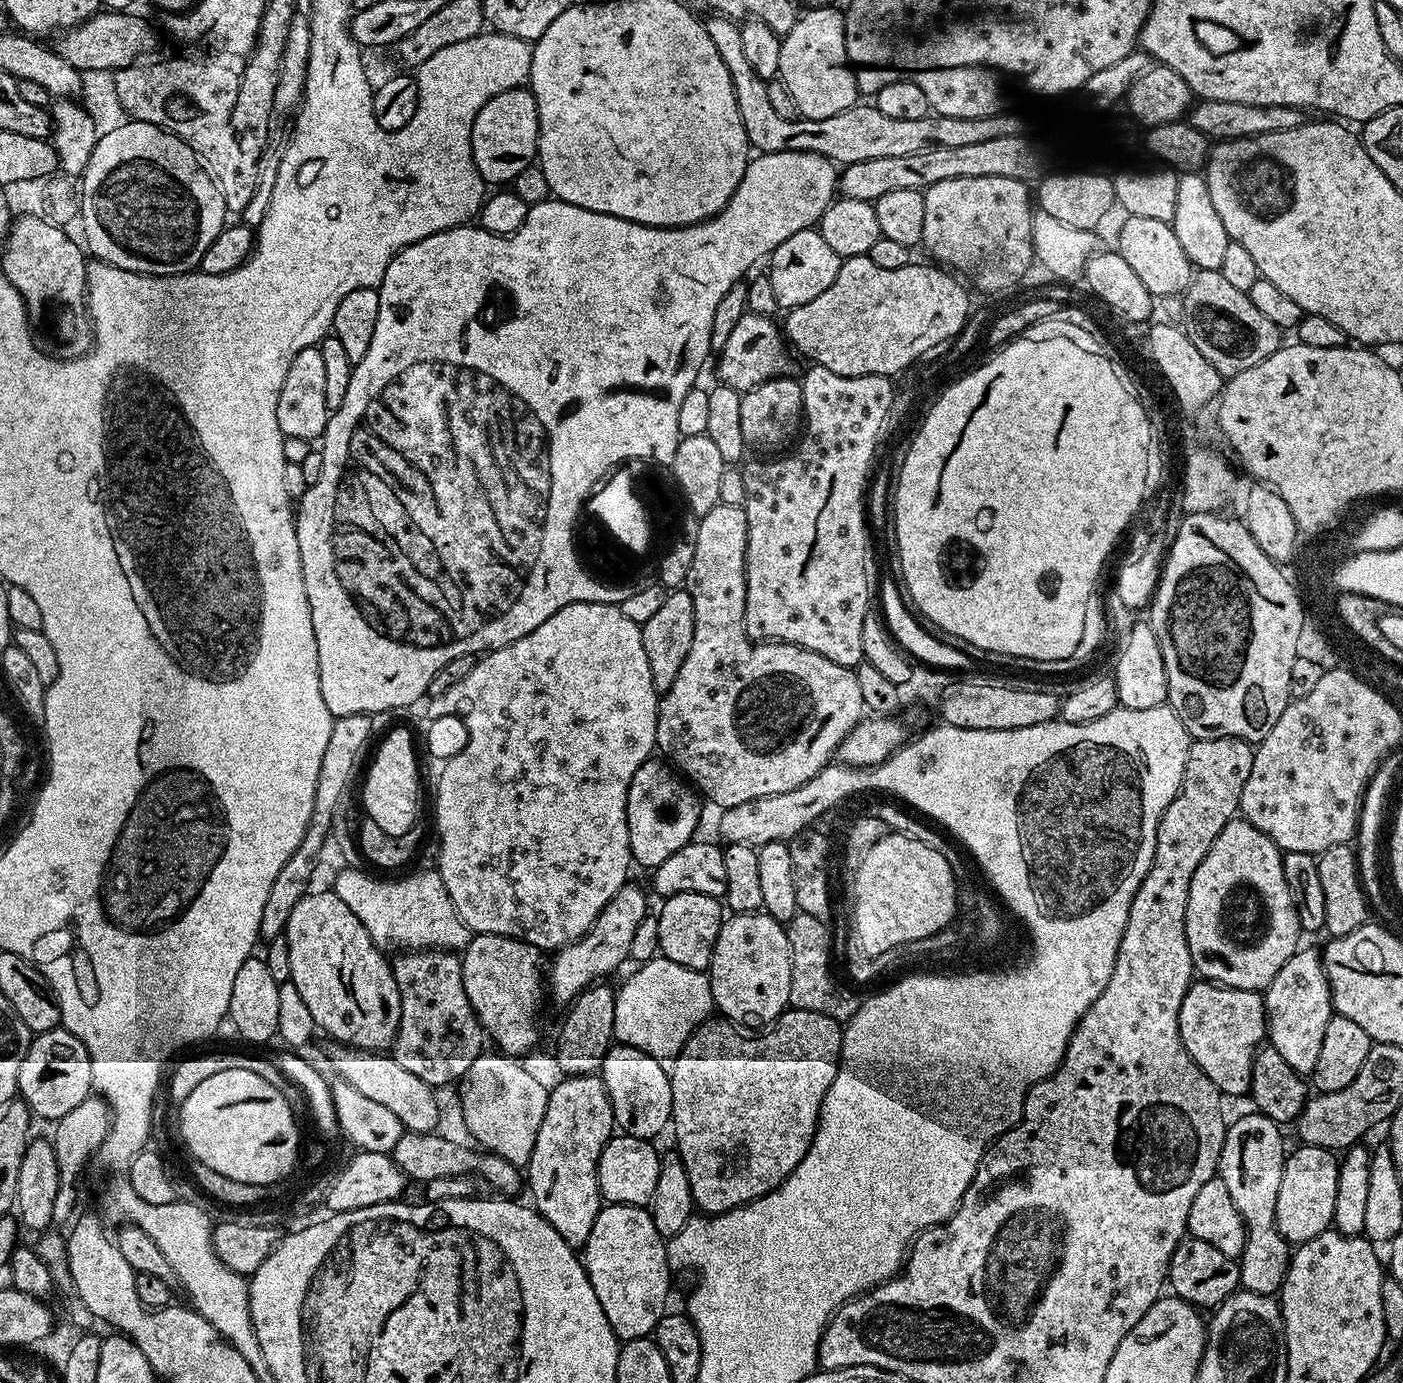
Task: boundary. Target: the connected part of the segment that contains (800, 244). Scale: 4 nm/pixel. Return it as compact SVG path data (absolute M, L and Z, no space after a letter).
M815 228L798 230L798 234L790 234L782 246L778 246L770 257L772 269L772 285L774 286L774 298L778 298L780 308L787 310L797 308L822 294L834 278L838 278L838 270L842 263L842 258L830 250L830 245L826 243L826 238Z

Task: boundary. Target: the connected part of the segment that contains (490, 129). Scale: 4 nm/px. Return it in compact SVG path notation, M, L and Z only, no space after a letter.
M527 87L494 94L478 110L472 123L472 157L485 185L504 186L522 170L533 167L540 147L540 123L534 94Z

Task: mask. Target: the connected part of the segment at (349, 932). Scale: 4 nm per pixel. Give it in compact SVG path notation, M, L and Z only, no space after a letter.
M331 890L325 892L309 891L298 902L298 906L294 906L294 910L290 910L290 918L286 922L283 930L283 938L288 944L290 950L290 974L292 975L291 983L298 990L298 994L302 994L302 998L306 1002L306 1007L310 1009L310 1014L314 1017L317 1029L321 1033L325 1032L335 1043L343 1044L349 1048L360 1048L364 1052L380 1052L388 1050L392 1047L392 1041L396 1038L396 1032L400 1029L400 995L398 994L398 982L392 973L392 965L389 957L370 938L370 934L366 930L366 926L362 926L362 922L358 922L358 918L354 918L354 910L350 910L350 906L346 906L346 902L342 902L342 898L338 898L336 893Z

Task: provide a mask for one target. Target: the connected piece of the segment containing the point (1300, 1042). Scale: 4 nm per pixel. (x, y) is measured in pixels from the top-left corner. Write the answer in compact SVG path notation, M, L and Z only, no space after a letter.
M1301 947L1274 974L1274 978L1263 989L1266 1040L1298 1075L1311 1077L1318 1066L1318 1053L1322 1050L1322 1038L1326 1038L1326 1026L1334 1015L1332 991L1328 976L1324 973L1324 962L1319 951Z

